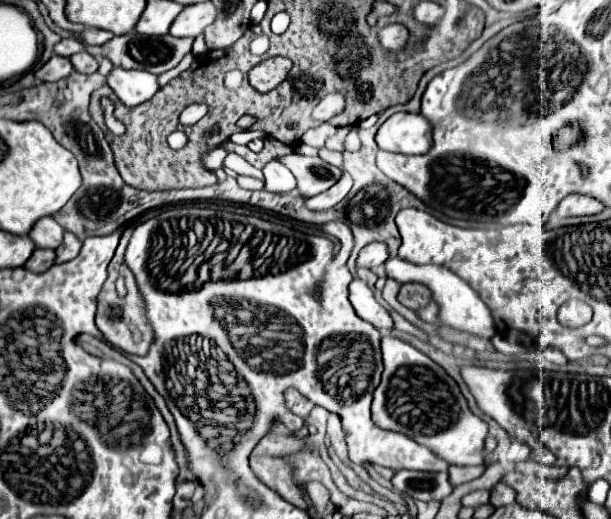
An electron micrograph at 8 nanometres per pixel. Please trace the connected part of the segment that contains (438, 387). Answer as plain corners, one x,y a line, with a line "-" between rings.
383,336
381,350
385,370
381,384
373,392
373,422
379,428
407,434
415,442
437,452
437,456
449,464
483,464
483,448
489,426
469,410
457,382
437,362
399,338

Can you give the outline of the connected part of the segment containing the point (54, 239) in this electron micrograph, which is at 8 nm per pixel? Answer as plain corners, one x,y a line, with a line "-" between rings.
41,218
29,232
31,240
37,248
59,248
59,242
63,242
65,230
53,220
53,218

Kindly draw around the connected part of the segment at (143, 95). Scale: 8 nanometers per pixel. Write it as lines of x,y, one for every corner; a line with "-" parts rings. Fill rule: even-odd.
113,68
107,84
111,90
117,94
117,98
127,104
127,106
137,106
159,90
157,78
151,72
143,70
123,70
123,68

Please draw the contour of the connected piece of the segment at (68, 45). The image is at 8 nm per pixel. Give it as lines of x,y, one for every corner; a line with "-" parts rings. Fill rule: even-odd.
65,38
65,40
61,40
59,44
55,44
55,54
65,56
65,58
69,58
69,56
73,56
75,52
81,52
81,50
83,50
83,44
77,42
77,40
73,40
73,38

